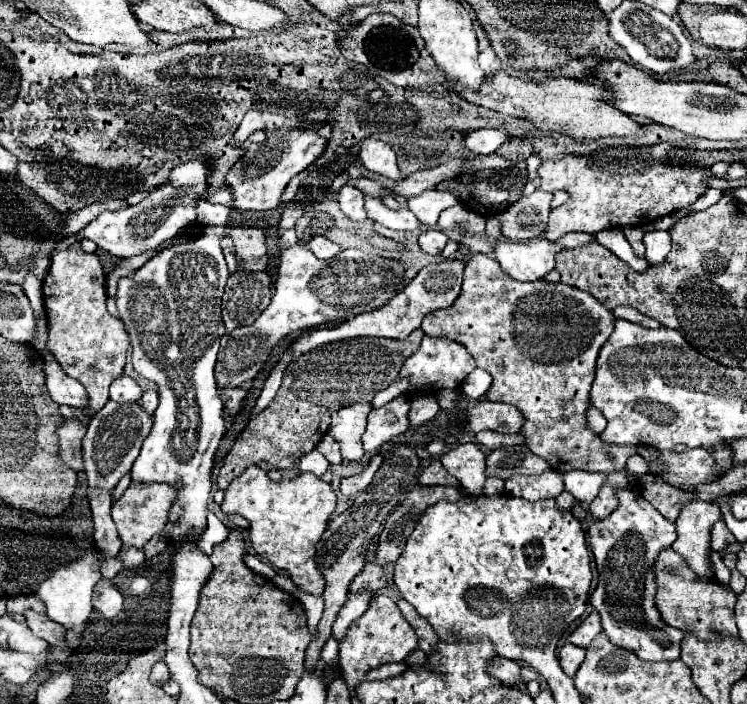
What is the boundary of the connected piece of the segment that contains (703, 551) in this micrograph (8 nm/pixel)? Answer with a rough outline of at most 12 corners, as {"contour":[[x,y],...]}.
{"contour":[[693,500],[677,518],[673,550],[697,578],[713,580],[713,502]]}

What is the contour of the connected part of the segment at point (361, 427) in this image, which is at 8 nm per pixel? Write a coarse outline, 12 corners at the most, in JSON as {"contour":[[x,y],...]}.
{"contour":[[371,404],[331,416],[329,434],[349,462],[365,456],[361,438]]}

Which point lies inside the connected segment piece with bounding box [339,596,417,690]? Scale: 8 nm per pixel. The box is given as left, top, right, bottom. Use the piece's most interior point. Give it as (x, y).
(382, 635)

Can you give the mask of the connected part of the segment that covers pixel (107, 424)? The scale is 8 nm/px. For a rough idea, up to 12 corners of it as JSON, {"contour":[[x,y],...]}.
{"contour":[[141,404],[99,412],[59,406],[89,422],[89,492],[109,492],[131,470],[153,416]]}

